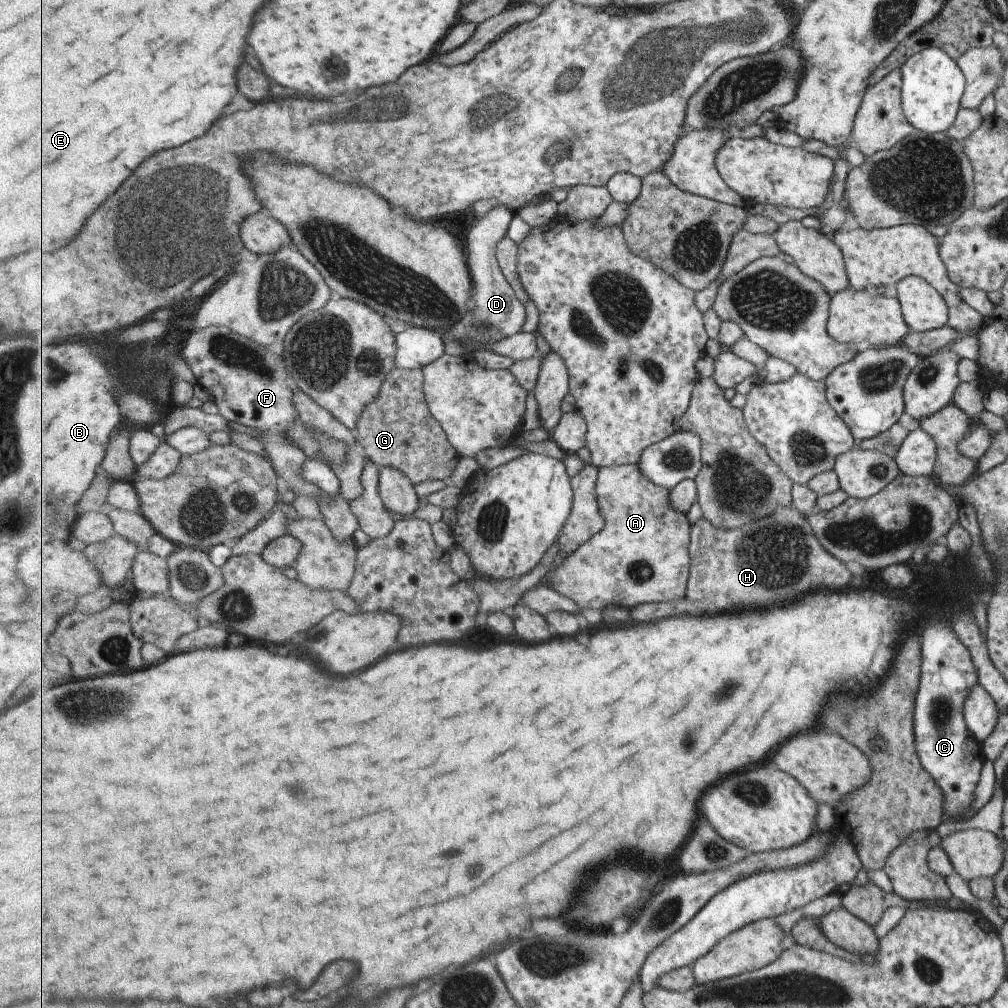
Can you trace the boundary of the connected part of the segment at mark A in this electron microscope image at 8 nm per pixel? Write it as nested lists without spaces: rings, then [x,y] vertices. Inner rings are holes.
[[[637,464],[601,467],[597,482],[599,506],[605,516],[605,528],[581,548],[562,557],[550,573],[550,586],[561,595],[572,599],[581,609],[603,610],[610,605],[622,607],[643,603],[685,600],[690,583],[693,558],[690,555],[692,526],[688,514],[671,506],[665,486],[657,486],[643,476]]]

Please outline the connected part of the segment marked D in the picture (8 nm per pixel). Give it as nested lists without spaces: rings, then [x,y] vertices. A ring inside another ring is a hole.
[[[498,204],[487,216],[478,219],[473,230],[467,236],[468,246],[465,250],[475,291],[474,297],[469,301],[465,318],[469,320],[468,323],[471,324],[471,327],[476,327],[481,323],[493,325],[509,337],[523,330],[527,321],[525,318],[527,312],[525,312],[524,302],[518,298],[516,291],[500,268],[496,249],[499,242],[507,237],[509,224],[516,215],[516,212],[513,212],[506,205]]]

